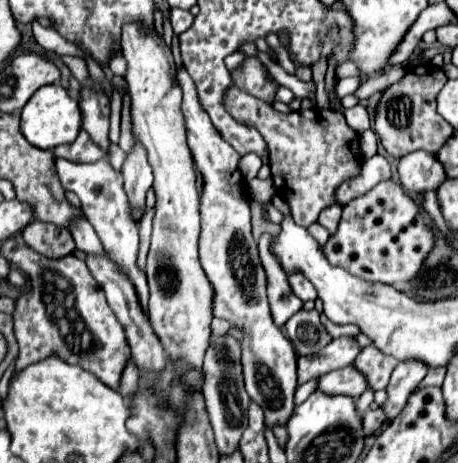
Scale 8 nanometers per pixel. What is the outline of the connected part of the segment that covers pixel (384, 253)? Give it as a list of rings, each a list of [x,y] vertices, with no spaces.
[[[389,178],[377,184],[367,194],[343,206],[343,216],[339,220],[339,226],[323,246],[323,254],[333,266],[341,266],[353,276],[359,276],[369,282],[381,282],[393,286],[395,282],[409,282],[411,278],[415,278],[433,246],[435,246],[435,234],[421,218],[419,206],[405,194],[405,190],[393,178]]]

